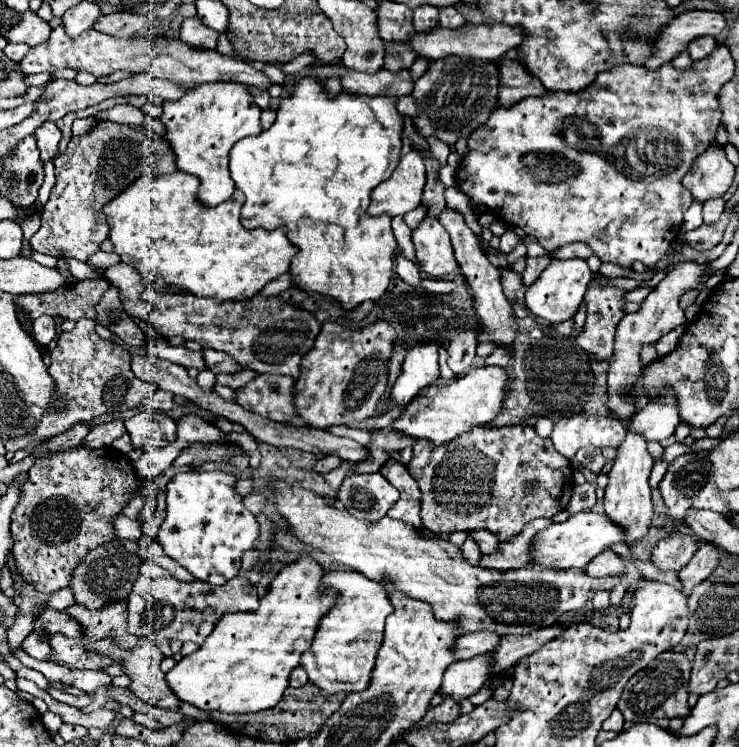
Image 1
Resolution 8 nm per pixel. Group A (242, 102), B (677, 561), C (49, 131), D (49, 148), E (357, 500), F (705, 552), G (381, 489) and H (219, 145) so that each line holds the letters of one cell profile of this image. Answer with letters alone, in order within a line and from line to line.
A H
B
C D
E G
F

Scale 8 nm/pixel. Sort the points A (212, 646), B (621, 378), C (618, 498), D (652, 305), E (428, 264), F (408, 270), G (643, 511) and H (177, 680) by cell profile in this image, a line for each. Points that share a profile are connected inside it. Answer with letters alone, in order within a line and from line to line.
A H
B D
C G
E
F

